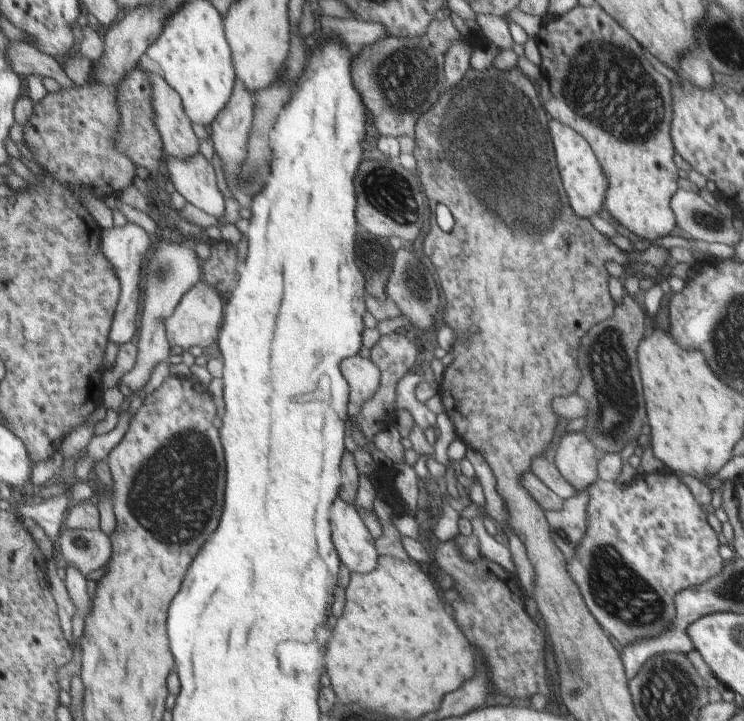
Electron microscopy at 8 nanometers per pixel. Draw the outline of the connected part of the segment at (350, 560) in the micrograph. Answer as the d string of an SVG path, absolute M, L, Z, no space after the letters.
M337 502L333 506L333 542L337 542L337 554L341 554L341 562L353 573L371 573L379 561L375 541L364 526L361 518L356 514L355 507L345 502Z

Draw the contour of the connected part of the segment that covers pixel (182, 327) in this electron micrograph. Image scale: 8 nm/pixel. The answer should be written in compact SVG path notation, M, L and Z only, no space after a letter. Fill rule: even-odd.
M202 280L191 286L181 296L173 313L164 321L164 332L170 347L178 346L187 350L191 346L198 346L204 350L210 346L215 341L217 328L219 328L219 322L221 322L221 320L217 320L217 314L219 314L221 306L223 306L221 294L217 293L211 286ZM213 332L215 332L215 336L213 336Z

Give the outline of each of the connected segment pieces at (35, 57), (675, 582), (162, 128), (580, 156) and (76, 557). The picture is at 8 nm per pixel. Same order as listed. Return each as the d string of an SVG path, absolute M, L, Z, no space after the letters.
M13 41L6 48L6 60L12 70L21 77L37 75L54 79L65 89L74 88L75 82L69 78L63 68L63 62L49 53L40 52L26 42Z
M674 473L669 476L638 476L627 486L617 486L613 480L597 479L587 488L586 530L574 556L566 560L566 569L572 578L577 578L576 586L581 588L581 594L585 594L585 606L589 606L593 618L618 646L659 637L674 622L677 594L709 581L728 564L725 558L721 558L722 534L713 530L709 510L695 501L681 476Z
M144 71L150 79L153 122L160 132L164 155L176 160L191 159L198 152L199 141L192 132L188 117L183 113L179 96L161 76Z
M557 120L549 122L549 132L553 134L553 148L557 150L557 167L560 170L561 183L564 184L564 190L568 194L569 206L572 207L573 214L585 219L597 216L602 210L608 181L603 175L595 154L575 130L571 130L569 126L563 126Z
M65 528L57 542L57 548L68 566L89 576L92 571L101 570L109 564L114 550L111 542L111 536L107 536L105 532Z

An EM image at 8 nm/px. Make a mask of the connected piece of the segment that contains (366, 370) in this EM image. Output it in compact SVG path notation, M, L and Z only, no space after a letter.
M357 355L345 362L345 378L350 387L349 417L354 417L364 403L372 398L379 382L379 370L369 359Z

